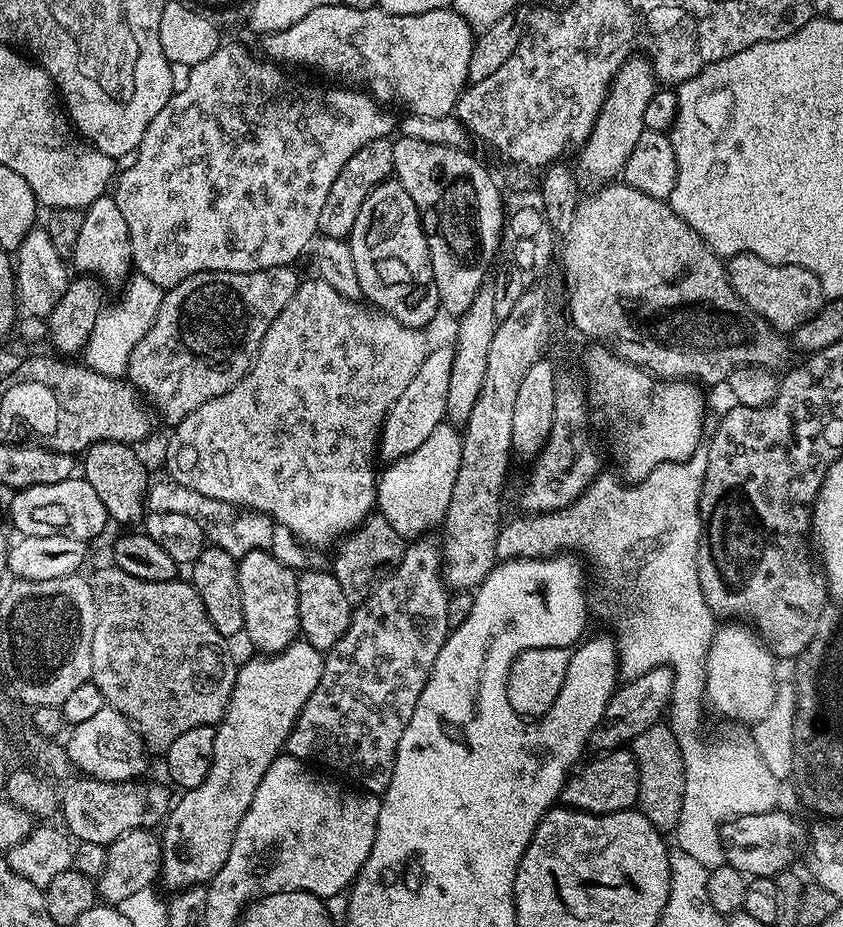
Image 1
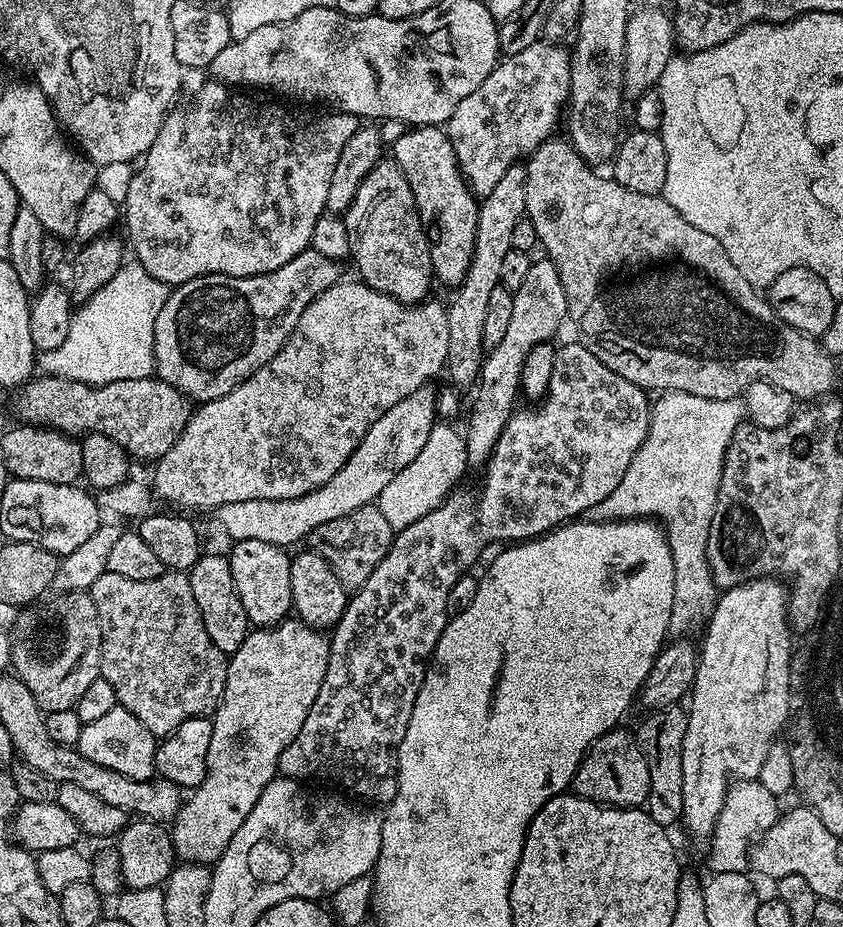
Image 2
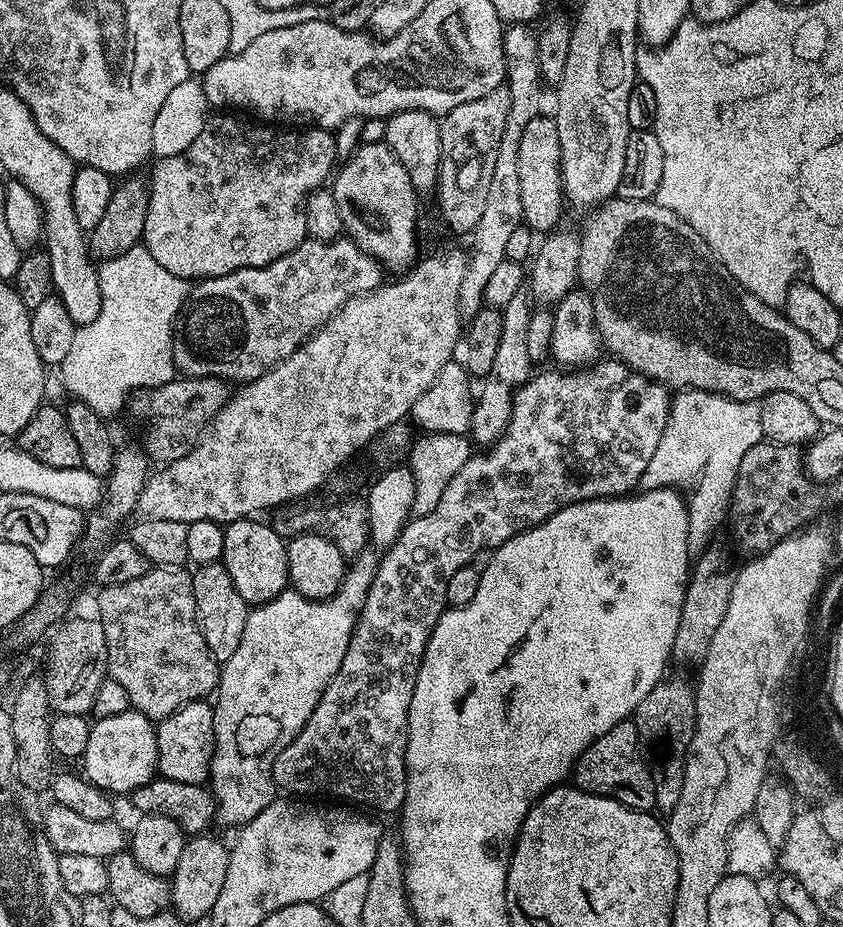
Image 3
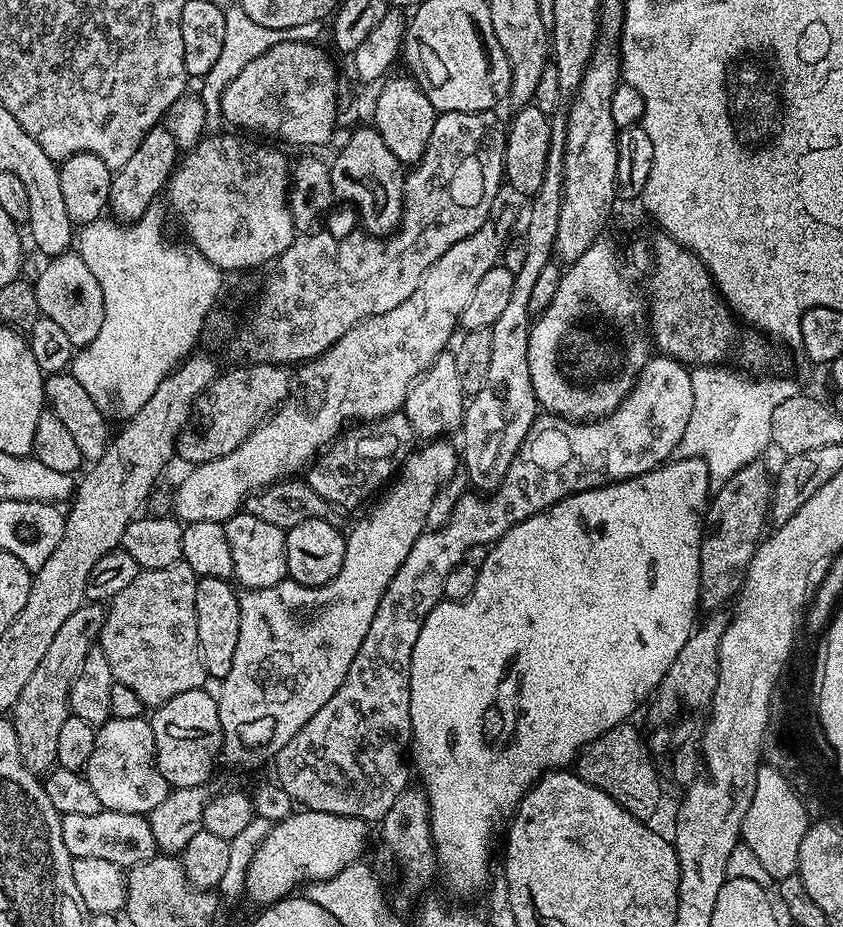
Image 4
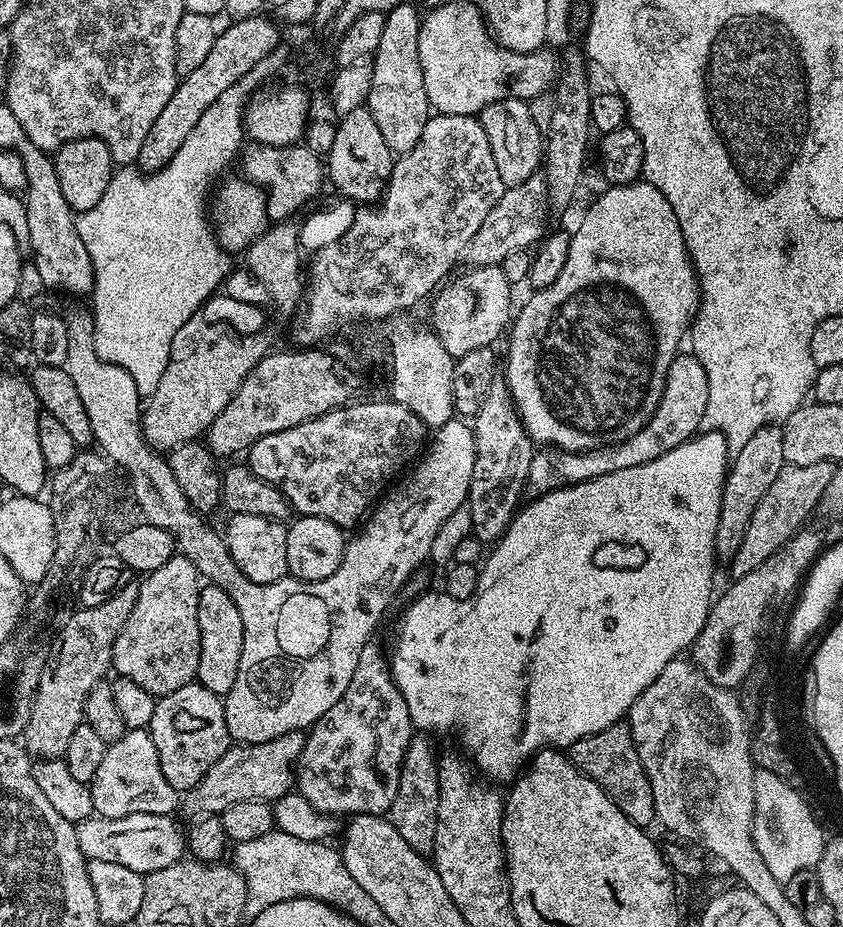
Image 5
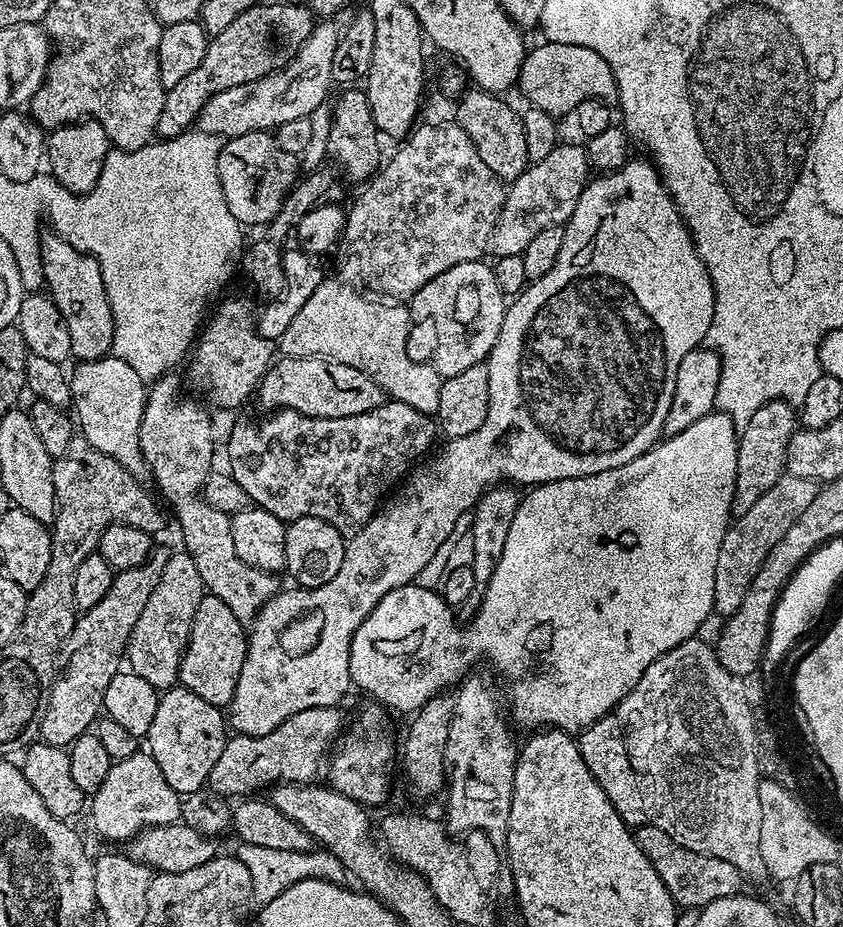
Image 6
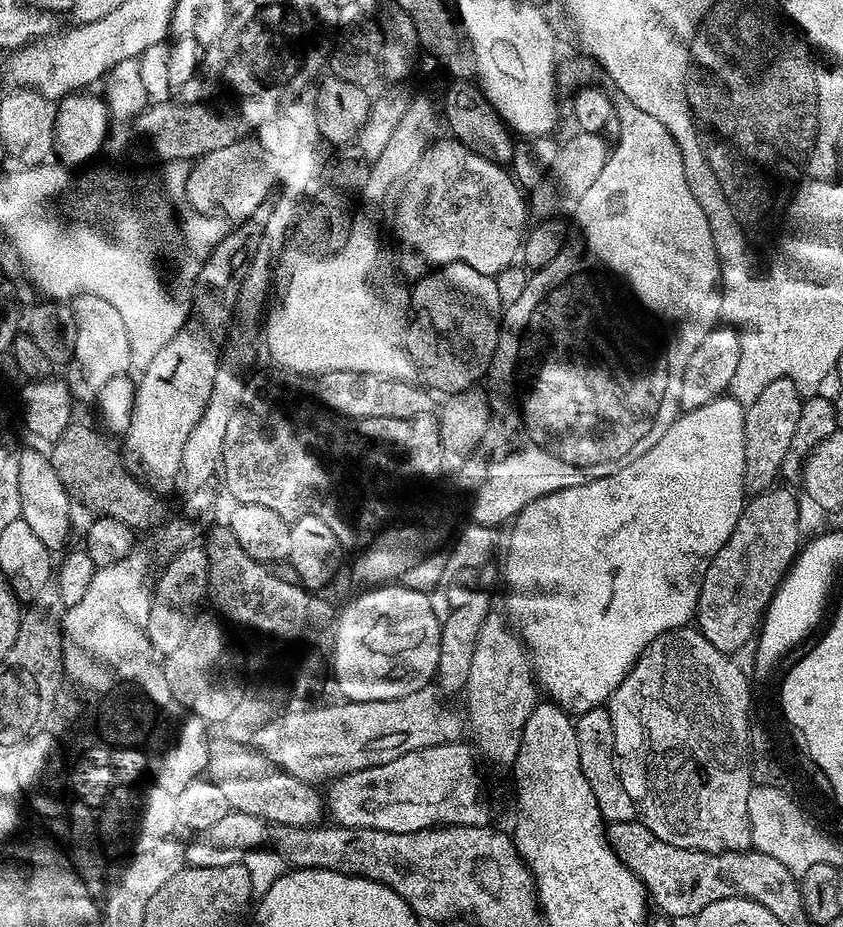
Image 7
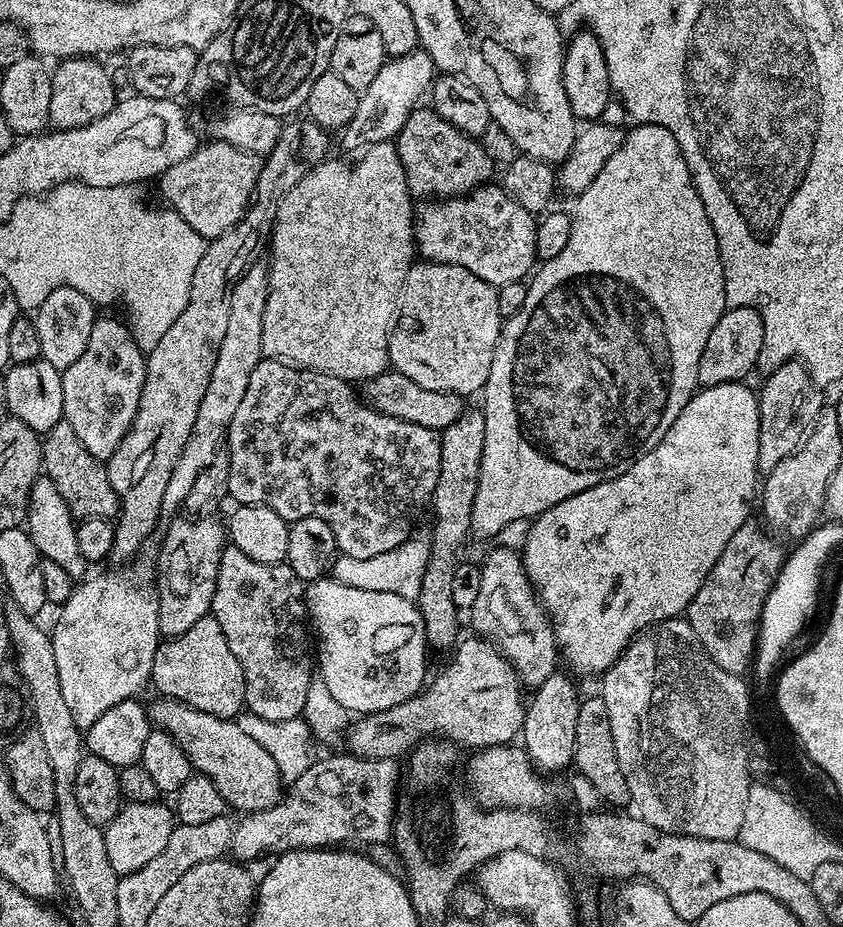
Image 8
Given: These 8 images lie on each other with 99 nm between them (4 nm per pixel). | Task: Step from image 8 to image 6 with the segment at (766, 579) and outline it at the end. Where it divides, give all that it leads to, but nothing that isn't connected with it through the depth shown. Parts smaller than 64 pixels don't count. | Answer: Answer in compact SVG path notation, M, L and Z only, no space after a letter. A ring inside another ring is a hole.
M782 475L746 514L735 517L728 526L726 538L722 538L722 550L718 550L718 567L714 570L714 602L715 611L721 612L721 617L727 618L735 614L742 600L746 598L748 587L754 582L758 570L768 560L770 550L782 542L782 534L798 522L798 514L814 502L818 484L810 478Z

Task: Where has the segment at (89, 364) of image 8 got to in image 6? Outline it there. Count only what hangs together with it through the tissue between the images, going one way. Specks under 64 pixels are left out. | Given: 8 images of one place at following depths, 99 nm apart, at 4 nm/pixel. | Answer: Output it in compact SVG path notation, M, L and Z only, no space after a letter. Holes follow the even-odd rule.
M52 230L45 231L40 237L40 270L43 283L48 283L47 295L58 306L66 326L70 330L72 356L77 361L101 360L112 351L114 338L114 314L110 310L110 298L102 282L99 262L79 252L70 242Z

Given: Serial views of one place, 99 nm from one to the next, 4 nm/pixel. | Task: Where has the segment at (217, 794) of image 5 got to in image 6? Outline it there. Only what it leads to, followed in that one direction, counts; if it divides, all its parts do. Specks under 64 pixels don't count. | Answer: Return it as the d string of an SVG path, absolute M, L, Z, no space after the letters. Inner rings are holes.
M339 707L302 710L286 718L286 722L270 730L270 734L233 735L224 744L214 770L210 770L207 787L225 798L248 798L259 793L256 792L259 788L268 790L278 784L313 783L319 772L321 775L322 765L345 727L340 711Z

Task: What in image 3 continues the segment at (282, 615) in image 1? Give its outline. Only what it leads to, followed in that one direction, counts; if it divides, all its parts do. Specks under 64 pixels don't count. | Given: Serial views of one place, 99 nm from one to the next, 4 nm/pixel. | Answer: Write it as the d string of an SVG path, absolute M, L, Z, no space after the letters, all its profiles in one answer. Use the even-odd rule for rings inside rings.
M260 518L236 520L224 528L224 554L222 562L234 581L234 590L242 594L249 606L270 602L289 587L288 545L285 537L272 529L271 523L264 524Z

